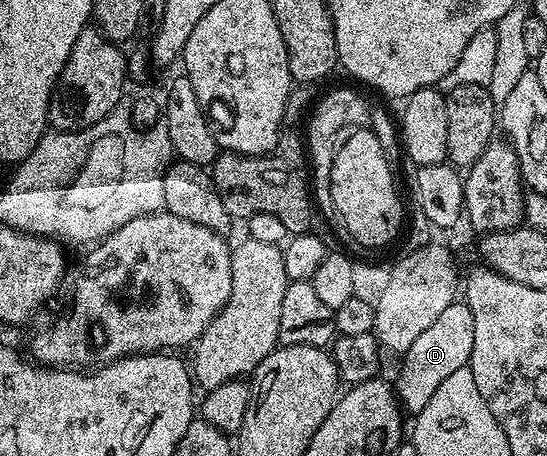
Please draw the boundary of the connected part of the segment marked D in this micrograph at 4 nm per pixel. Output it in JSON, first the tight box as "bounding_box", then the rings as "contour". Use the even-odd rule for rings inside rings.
{"bounding_box":[394,301,474,414],"contour":[[[455,301],[448,305],[447,310],[443,310],[431,327],[420,333],[419,338],[401,356],[402,363],[398,377],[394,379],[395,393],[405,412],[418,414],[445,379],[448,379],[454,371],[463,369],[469,364],[474,330],[471,309],[464,301]]]}

